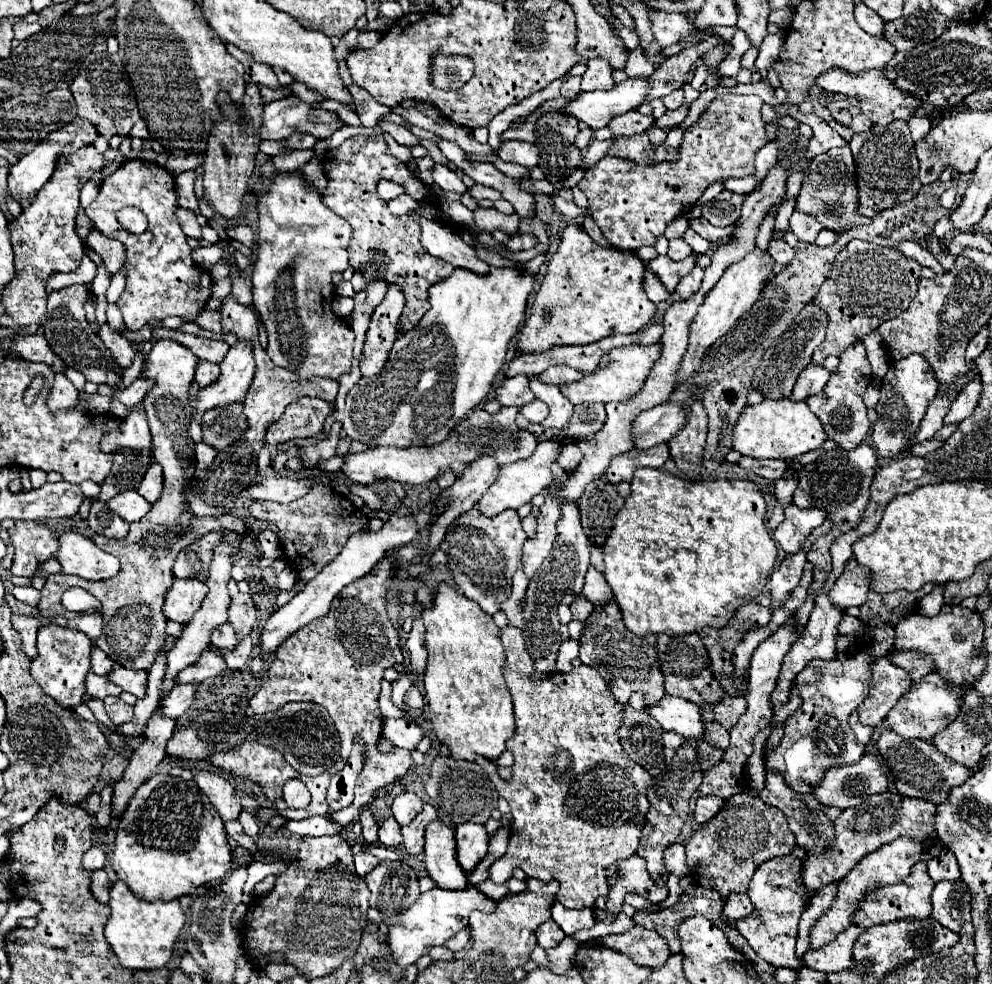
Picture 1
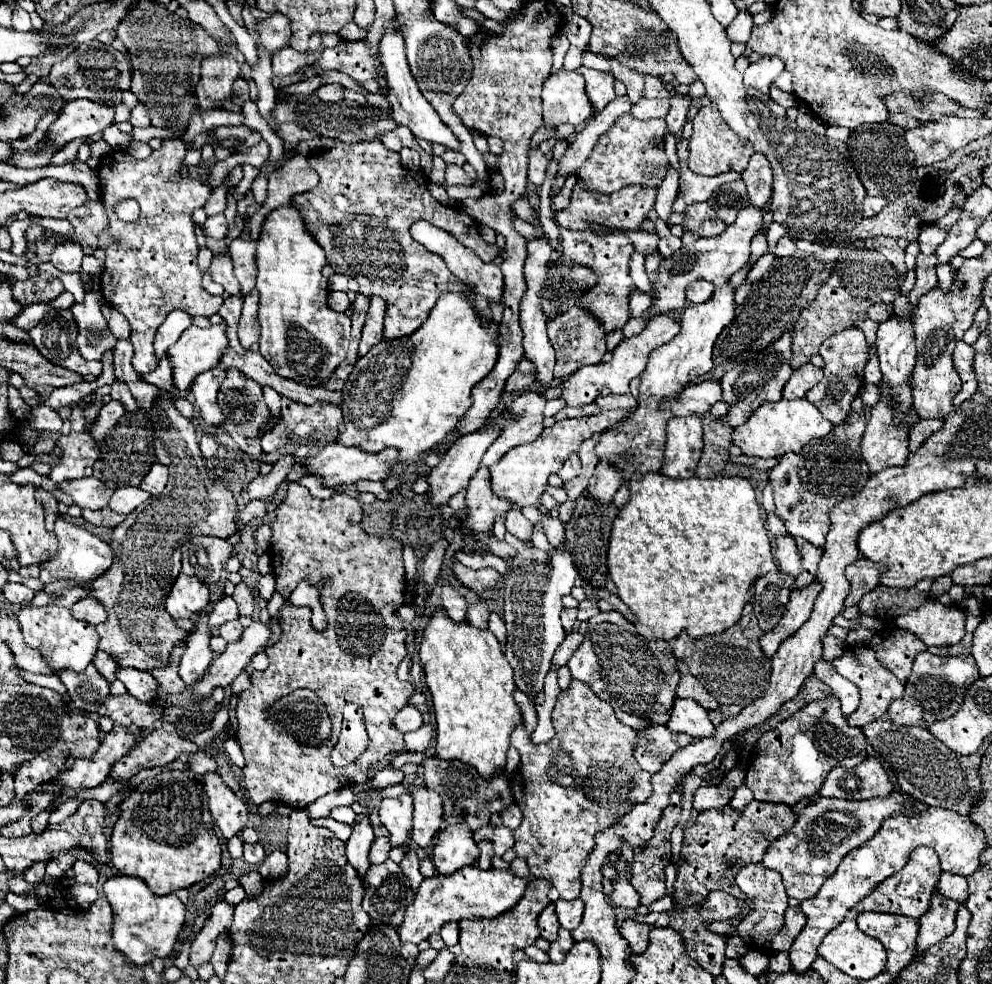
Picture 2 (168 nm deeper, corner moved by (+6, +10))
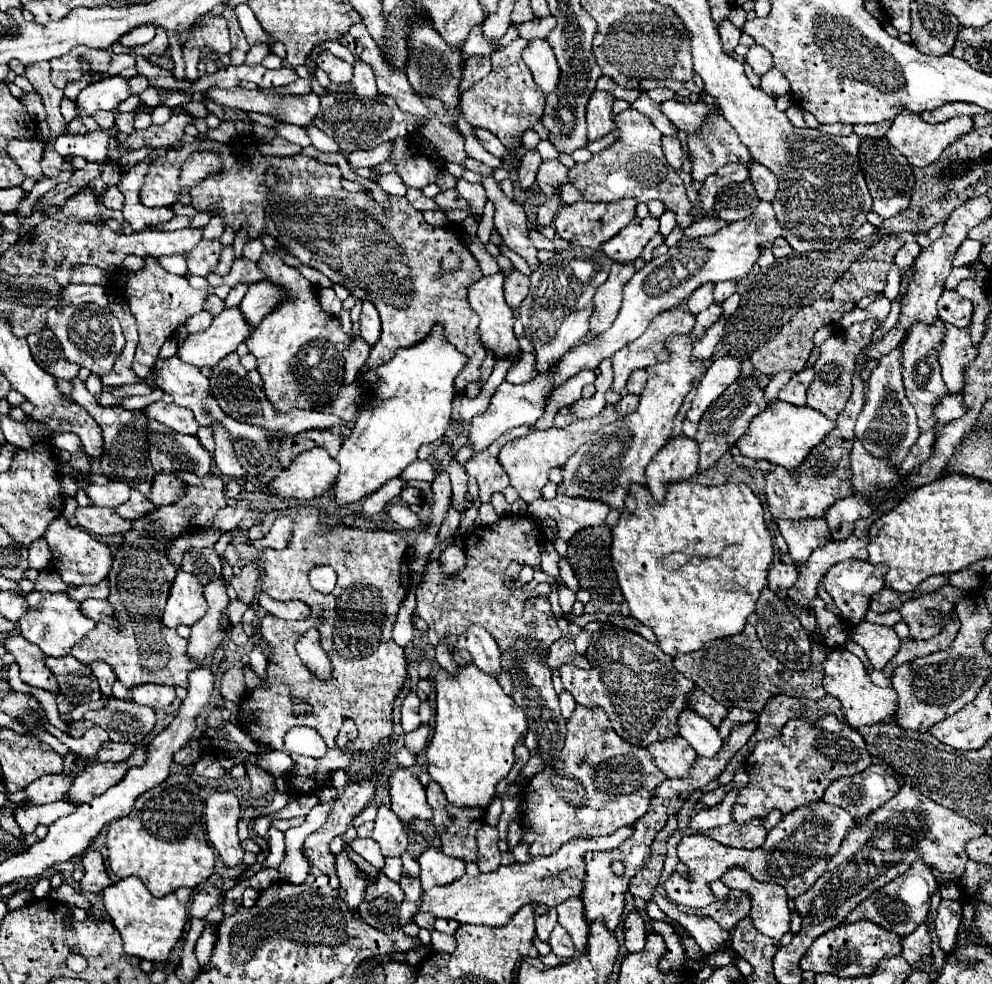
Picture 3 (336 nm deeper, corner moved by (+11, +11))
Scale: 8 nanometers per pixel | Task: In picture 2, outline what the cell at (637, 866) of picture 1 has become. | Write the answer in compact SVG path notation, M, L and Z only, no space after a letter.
M618 856L618 860L614 862L614 868L616 868L618 876L612 880L612 888L614 890L610 894L610 902L614 906L620 906L620 908L630 908L630 910L638 908L640 906L640 898L638 898L636 888L628 880L630 868L628 868L626 860L622 856Z

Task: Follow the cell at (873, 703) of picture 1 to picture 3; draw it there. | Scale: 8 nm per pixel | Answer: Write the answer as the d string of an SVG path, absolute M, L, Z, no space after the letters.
M835 647L833 653L829 653L825 661L825 677L823 677L823 687L829 695L837 697L843 705L845 711L845 721L857 729L861 725L875 725L885 719L889 719L895 709L897 709L897 693L889 689L881 689L871 683L863 663L859 661L857 655L849 653L845 647Z

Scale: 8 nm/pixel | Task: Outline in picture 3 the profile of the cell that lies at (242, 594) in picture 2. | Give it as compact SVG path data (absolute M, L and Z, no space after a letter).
M255 561L247 563L241 567L241 573L235 575L231 579L231 585L233 589L237 591L239 599L245 601L247 605L257 597L257 591L259 591L259 581L261 581L261 571L259 571L259 565Z

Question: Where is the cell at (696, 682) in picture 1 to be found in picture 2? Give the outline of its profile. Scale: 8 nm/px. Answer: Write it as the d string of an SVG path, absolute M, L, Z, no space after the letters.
M676 660L676 664L678 664L678 670L680 670L680 684L678 684L676 696L680 696L680 698L692 698L692 700L696 700L700 706L704 706L706 710L718 708L716 698L700 684L698 678L694 678L694 676L690 674L690 670L686 668L686 662Z

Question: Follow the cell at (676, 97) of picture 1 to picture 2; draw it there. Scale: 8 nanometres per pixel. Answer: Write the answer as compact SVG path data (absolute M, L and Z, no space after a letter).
M666 82L666 90L670 94L670 112L666 114L666 122L668 122L668 130L678 138L682 134L684 120L686 120L688 108L690 108L690 96L678 94L670 82Z

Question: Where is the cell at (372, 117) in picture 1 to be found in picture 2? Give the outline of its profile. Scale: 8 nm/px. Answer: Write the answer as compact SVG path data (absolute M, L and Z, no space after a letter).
M326 84L326 86L318 88L316 94L318 94L320 100L326 100L326 102L334 100L334 102L338 102L338 100L344 100L344 92L342 90L344 88L340 84Z

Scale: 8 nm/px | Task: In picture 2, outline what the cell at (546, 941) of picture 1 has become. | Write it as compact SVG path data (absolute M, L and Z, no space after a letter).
M548 904L542 910L542 914L538 918L538 928L540 928L540 936L550 940L550 942L558 936L560 924L558 924L558 918L556 918L556 912L554 912L554 904Z

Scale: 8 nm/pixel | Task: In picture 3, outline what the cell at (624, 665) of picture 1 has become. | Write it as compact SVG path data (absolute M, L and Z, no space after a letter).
M605 623L593 633L585 657L591 663L589 671L573 663L559 669L565 691L569 691L579 705L605 709L615 733L637 747L649 747L655 741L679 735L677 719L681 711L691 707L687 695L695 691L695 683L681 677L673 667L673 659L655 643L649 643L639 633Z

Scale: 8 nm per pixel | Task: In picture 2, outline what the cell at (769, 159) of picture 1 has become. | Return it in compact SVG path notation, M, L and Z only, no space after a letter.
M760 152L752 154L748 168L742 172L742 180L748 188L748 204L764 208L772 196L772 170L768 158Z

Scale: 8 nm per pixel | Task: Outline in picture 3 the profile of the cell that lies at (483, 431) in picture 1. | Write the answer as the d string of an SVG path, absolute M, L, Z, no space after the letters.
M311 449L271 481L269 493L283 501L313 501L333 487L337 473L339 465L325 449Z

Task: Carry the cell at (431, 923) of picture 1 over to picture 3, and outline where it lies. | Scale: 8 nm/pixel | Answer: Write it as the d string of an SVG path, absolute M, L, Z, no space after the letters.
M621 827L607 837L593 839L573 839L559 847L549 857L533 857L529 863L513 863L509 867L499 867L493 873L481 873L477 877L463 875L451 885L443 885L437 889L429 889L423 893L423 901L419 911L431 911L435 917L455 919L459 923L471 925L491 925L503 927L511 921L511 917L523 905L547 905L557 907L571 897L581 897L583 881L585 881L585 853L587 851L613 851L617 849L629 835L633 827Z

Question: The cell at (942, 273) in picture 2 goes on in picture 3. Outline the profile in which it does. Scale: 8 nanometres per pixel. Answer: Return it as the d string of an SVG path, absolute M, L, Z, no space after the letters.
M943 291L937 303L939 319L955 325L955 327L969 327L973 317L973 305L969 299L961 297L955 291Z

